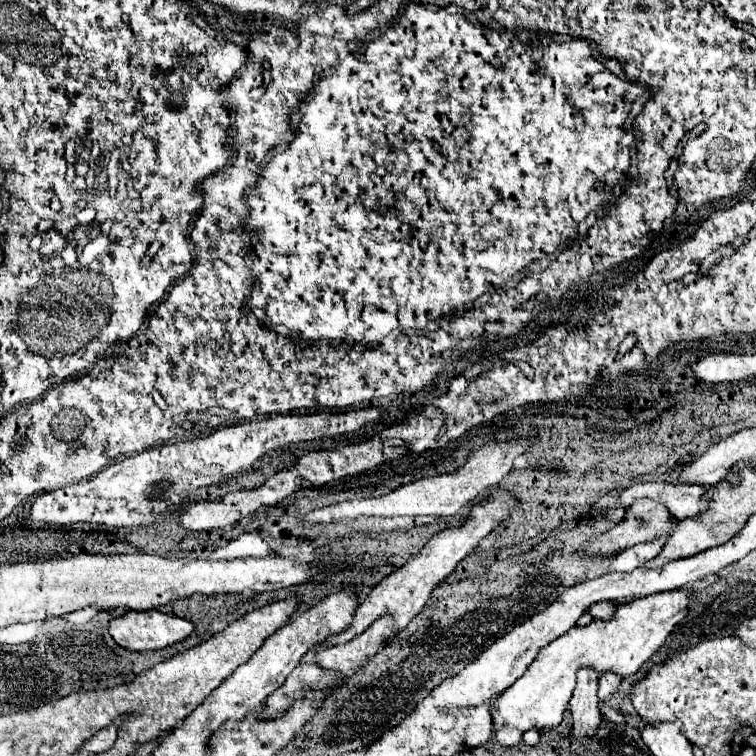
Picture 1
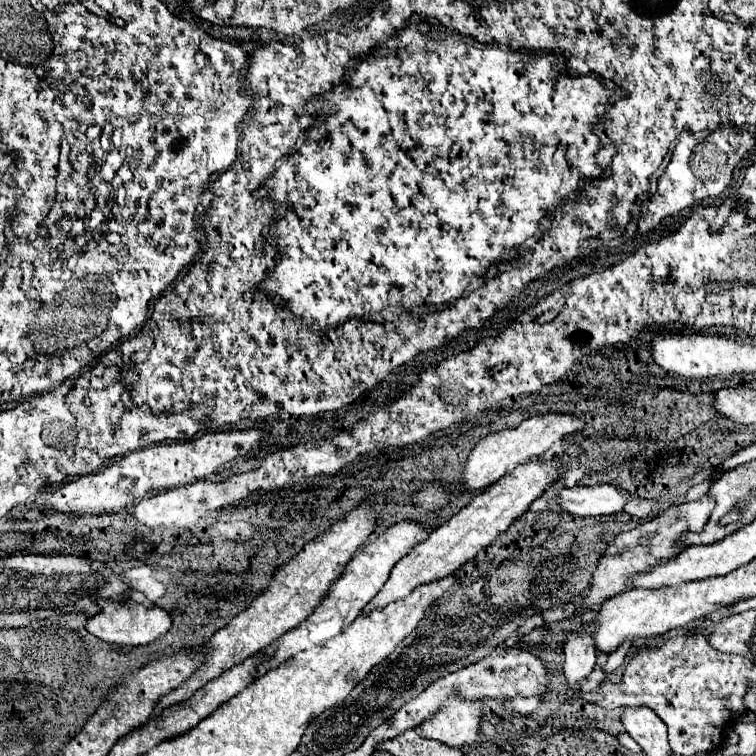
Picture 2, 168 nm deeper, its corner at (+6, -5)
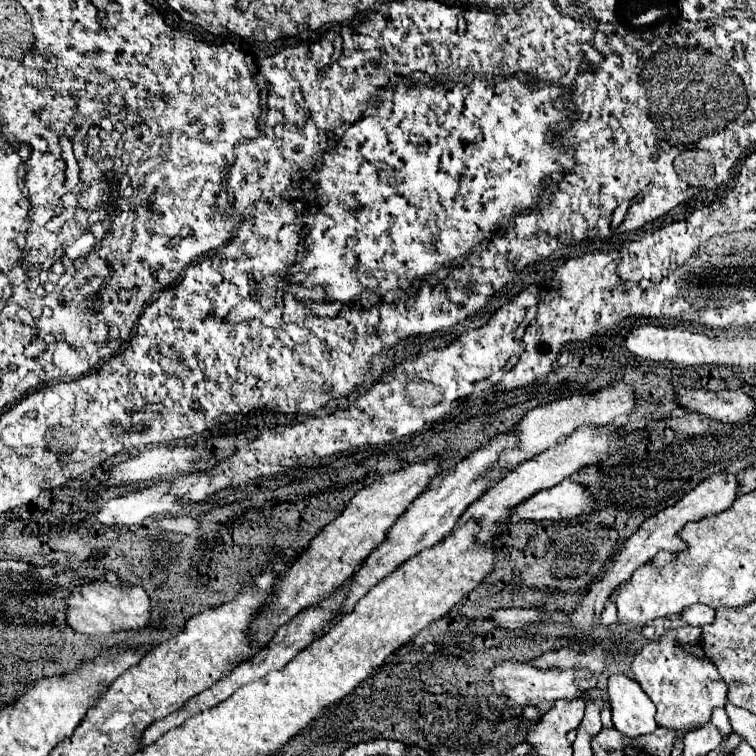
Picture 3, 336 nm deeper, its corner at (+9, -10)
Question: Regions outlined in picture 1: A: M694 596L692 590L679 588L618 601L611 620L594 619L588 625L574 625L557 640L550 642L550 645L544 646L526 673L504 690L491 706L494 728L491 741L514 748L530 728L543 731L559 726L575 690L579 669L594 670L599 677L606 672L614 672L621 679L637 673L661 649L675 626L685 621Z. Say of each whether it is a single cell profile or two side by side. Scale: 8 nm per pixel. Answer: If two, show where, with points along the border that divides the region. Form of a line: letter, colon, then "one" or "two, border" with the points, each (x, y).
A: one

